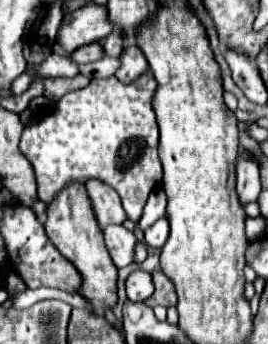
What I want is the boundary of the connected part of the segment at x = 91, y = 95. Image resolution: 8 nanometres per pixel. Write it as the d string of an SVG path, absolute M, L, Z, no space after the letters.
M145 72L129 84L119 82L115 76L95 78L85 88L65 94L55 104L55 108L45 110L45 114L41 114L35 124L23 130L19 140L19 150L23 150L23 156L27 156L35 172L37 198L47 204L51 202L51 196L57 194L67 182L71 180L85 182L87 178L99 178L117 190L123 208L127 212L127 218L139 222L147 196L151 194L153 188L161 184L163 177L161 160L157 156L159 130L151 100L153 100L153 74Z

